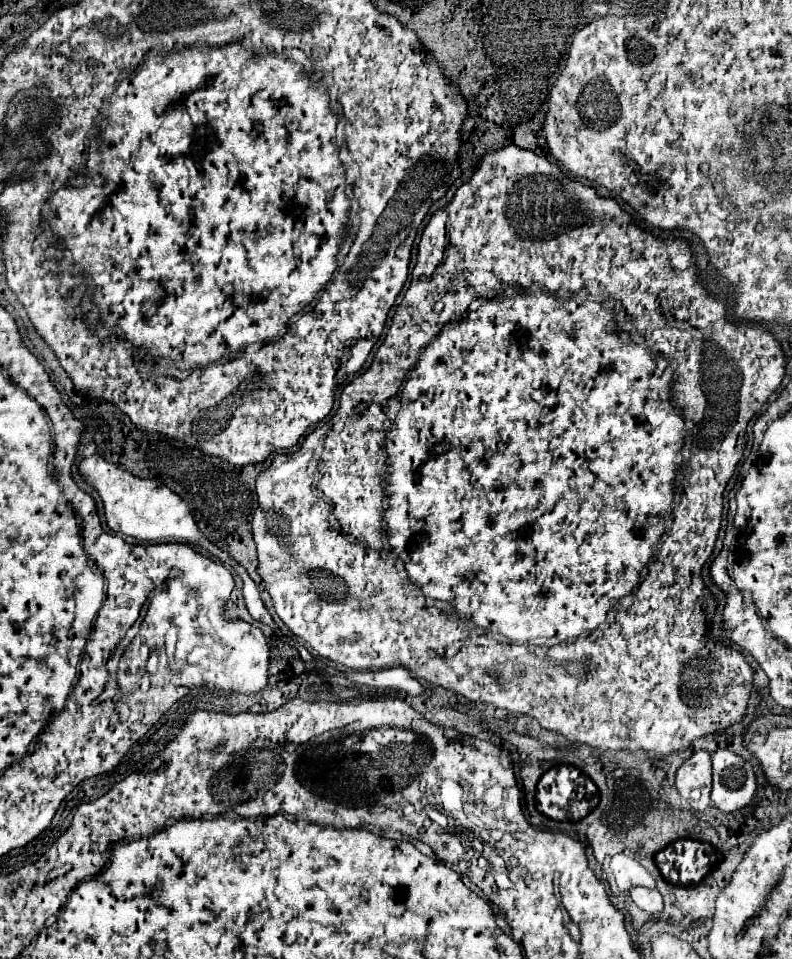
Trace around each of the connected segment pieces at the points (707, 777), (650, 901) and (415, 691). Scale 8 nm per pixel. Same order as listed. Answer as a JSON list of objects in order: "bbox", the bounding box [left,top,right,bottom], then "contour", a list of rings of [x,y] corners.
[{"bbox":[677,751,711,811],"contour":[[[695,751],[677,771],[677,791],[695,811],[709,807],[711,783],[711,753],[707,751]]]},{"bbox":[629,887,663,913],"contour":[[[633,887],[629,889],[631,899],[647,913],[659,913],[663,909],[663,897],[657,889],[645,889],[645,887]]]},{"bbox":[371,667,423,695],"contour":[[[389,667],[381,671],[371,673],[371,687],[387,687],[387,689],[401,689],[411,695],[421,695],[423,687],[421,683],[401,667]]]}]

